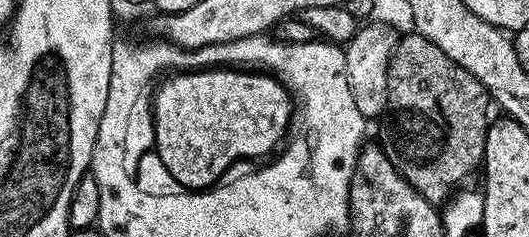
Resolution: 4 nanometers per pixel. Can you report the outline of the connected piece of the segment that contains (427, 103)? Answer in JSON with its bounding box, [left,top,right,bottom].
[384,34,492,205]

